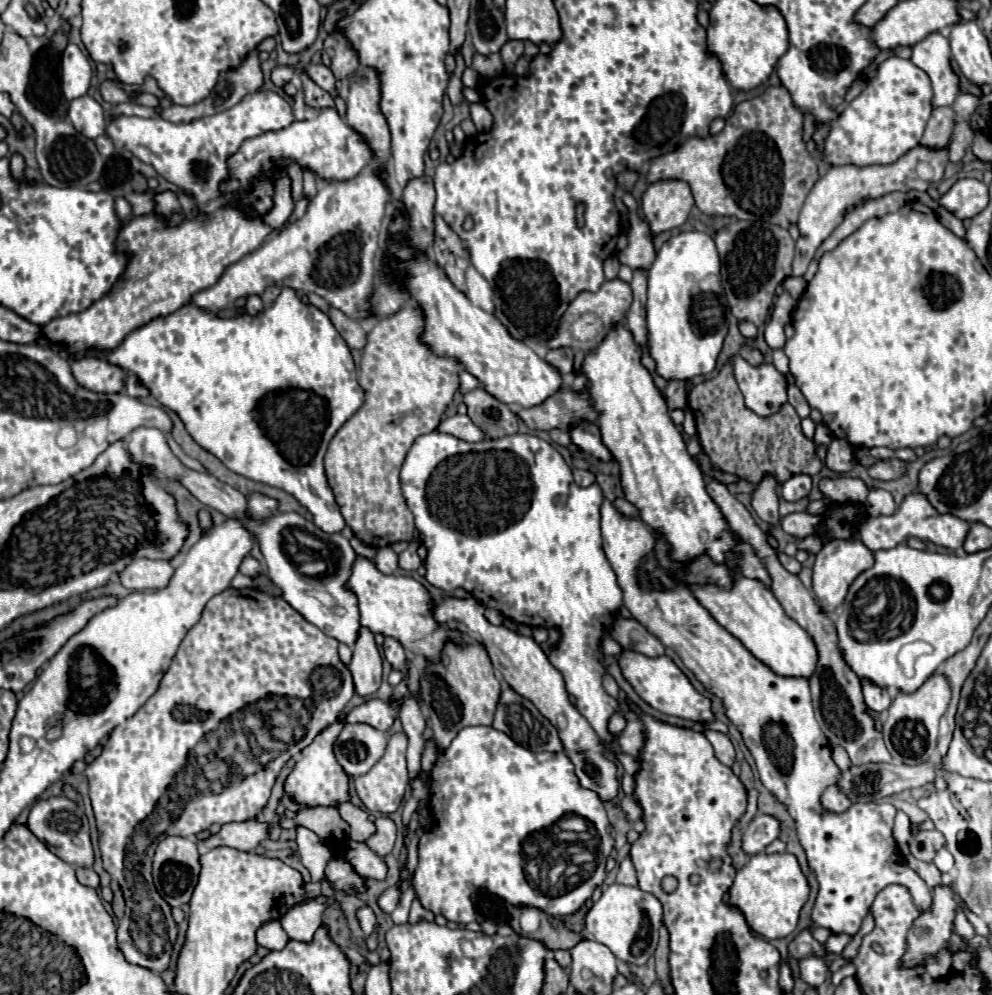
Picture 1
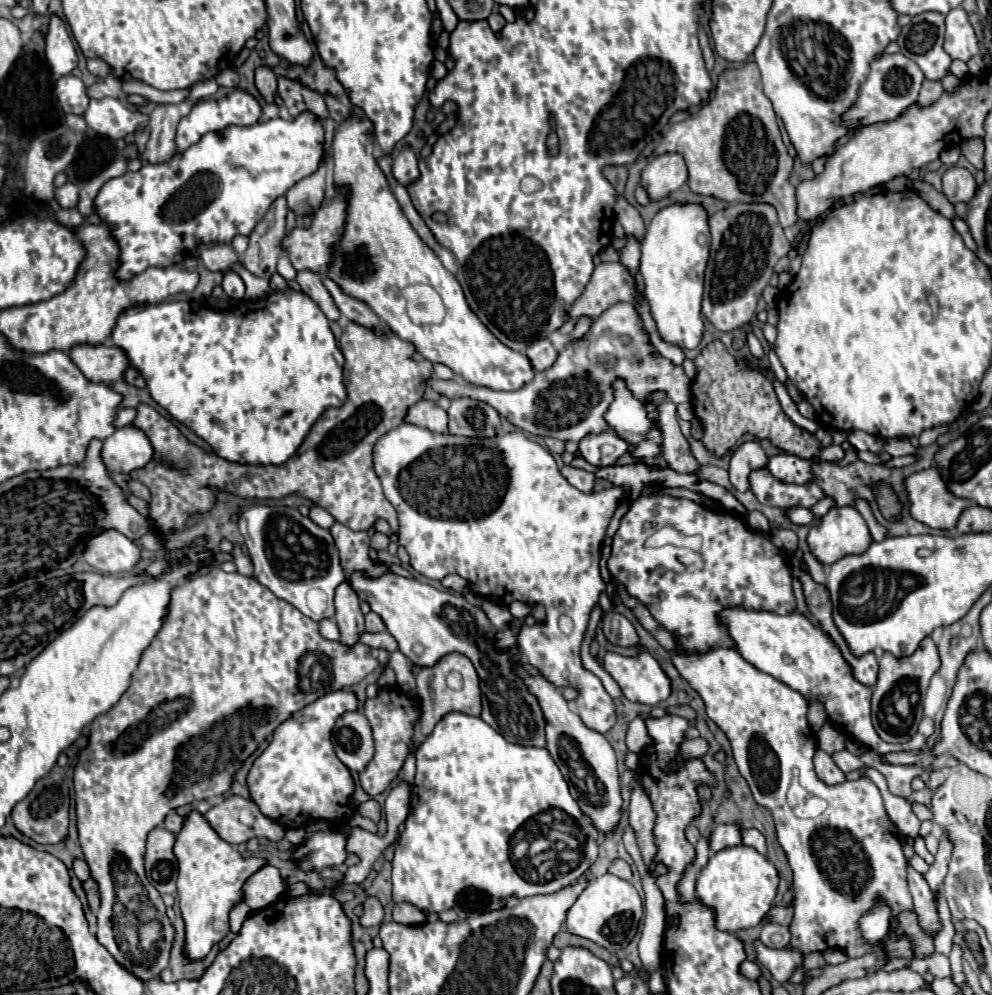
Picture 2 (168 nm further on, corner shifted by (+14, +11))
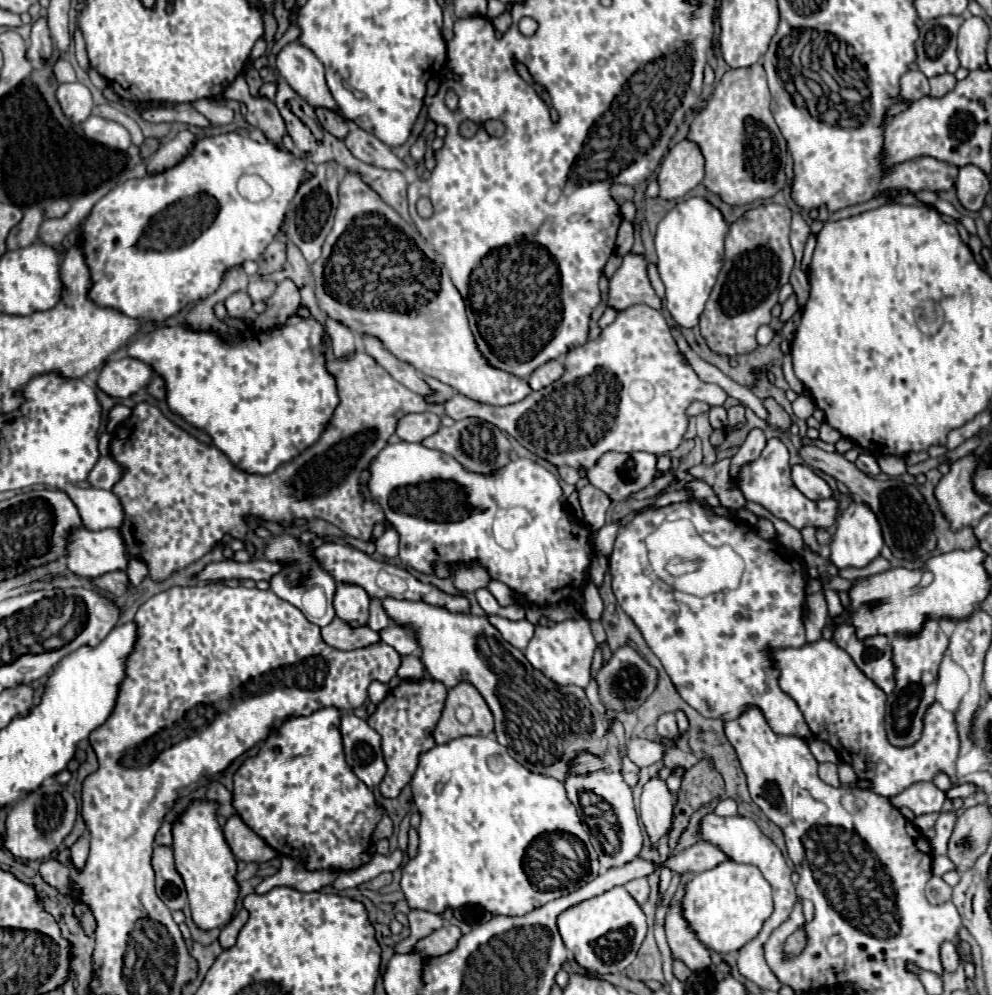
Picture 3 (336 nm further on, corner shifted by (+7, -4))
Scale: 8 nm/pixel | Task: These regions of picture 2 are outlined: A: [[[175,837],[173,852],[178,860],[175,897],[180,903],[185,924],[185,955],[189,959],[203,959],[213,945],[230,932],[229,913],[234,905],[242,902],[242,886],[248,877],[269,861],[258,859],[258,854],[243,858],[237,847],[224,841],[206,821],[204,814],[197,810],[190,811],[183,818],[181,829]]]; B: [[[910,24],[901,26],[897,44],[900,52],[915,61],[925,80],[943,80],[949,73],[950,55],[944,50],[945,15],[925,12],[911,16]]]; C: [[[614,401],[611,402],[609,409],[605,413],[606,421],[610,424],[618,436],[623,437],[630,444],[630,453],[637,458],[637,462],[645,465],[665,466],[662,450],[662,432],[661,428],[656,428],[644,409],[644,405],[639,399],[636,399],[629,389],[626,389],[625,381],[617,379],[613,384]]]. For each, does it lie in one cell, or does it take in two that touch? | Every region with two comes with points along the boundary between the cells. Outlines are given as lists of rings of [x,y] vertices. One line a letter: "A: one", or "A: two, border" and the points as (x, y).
A: one
B: one
C: one

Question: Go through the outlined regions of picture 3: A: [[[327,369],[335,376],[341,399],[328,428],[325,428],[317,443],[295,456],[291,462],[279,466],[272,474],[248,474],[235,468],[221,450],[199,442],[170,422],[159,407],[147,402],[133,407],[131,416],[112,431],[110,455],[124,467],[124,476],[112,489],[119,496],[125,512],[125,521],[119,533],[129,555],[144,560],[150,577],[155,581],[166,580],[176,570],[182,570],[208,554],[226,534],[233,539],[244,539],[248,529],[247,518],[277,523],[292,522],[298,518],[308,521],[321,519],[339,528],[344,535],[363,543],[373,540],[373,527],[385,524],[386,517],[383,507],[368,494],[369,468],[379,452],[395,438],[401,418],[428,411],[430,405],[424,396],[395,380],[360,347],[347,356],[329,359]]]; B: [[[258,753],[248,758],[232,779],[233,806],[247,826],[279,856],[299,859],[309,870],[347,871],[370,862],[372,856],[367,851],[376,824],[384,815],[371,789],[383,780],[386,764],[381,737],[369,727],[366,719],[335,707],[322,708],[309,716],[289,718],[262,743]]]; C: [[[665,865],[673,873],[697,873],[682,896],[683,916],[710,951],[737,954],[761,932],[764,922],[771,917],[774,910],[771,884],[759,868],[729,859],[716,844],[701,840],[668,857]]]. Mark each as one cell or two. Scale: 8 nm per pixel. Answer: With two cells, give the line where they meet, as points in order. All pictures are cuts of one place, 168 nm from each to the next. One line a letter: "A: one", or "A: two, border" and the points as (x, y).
A: one
B: two, border (343, 712), (340, 716), (339, 729), (345, 763), (370, 789)
C: two, border (728, 859), (721, 861), (711, 869), (697, 873)

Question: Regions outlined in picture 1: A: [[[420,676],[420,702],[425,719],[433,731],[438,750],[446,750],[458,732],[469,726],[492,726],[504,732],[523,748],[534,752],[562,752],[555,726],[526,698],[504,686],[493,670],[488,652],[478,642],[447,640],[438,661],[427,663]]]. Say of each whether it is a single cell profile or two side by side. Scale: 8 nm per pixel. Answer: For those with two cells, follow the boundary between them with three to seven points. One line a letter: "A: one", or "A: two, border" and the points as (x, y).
A: two, border (502, 687), (492, 716), (491, 725)

